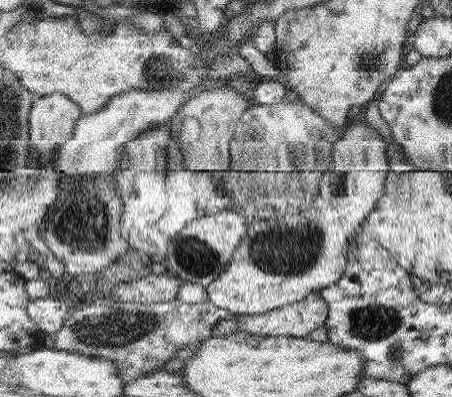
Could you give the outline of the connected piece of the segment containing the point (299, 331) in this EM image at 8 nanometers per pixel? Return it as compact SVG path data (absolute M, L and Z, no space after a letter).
M321 292L311 293L305 300L256 315L238 316L238 329L254 335L309 338L310 333L325 325L329 305Z

